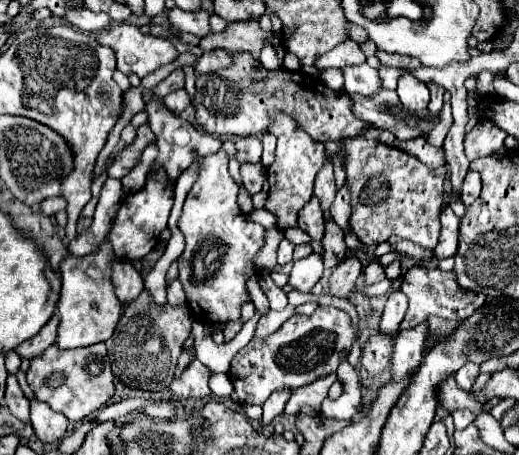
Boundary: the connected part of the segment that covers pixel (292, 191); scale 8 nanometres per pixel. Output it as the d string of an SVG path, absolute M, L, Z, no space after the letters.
M271 111L271 125L267 127L267 131L277 137L277 149L273 165L267 167L269 195L265 201L265 209L277 217L277 227L285 231L287 227L297 225L297 211L309 201L315 175L323 167L323 163L329 161L329 155L325 153L323 143L313 141L309 133L305 129L299 129L299 125L285 113Z

